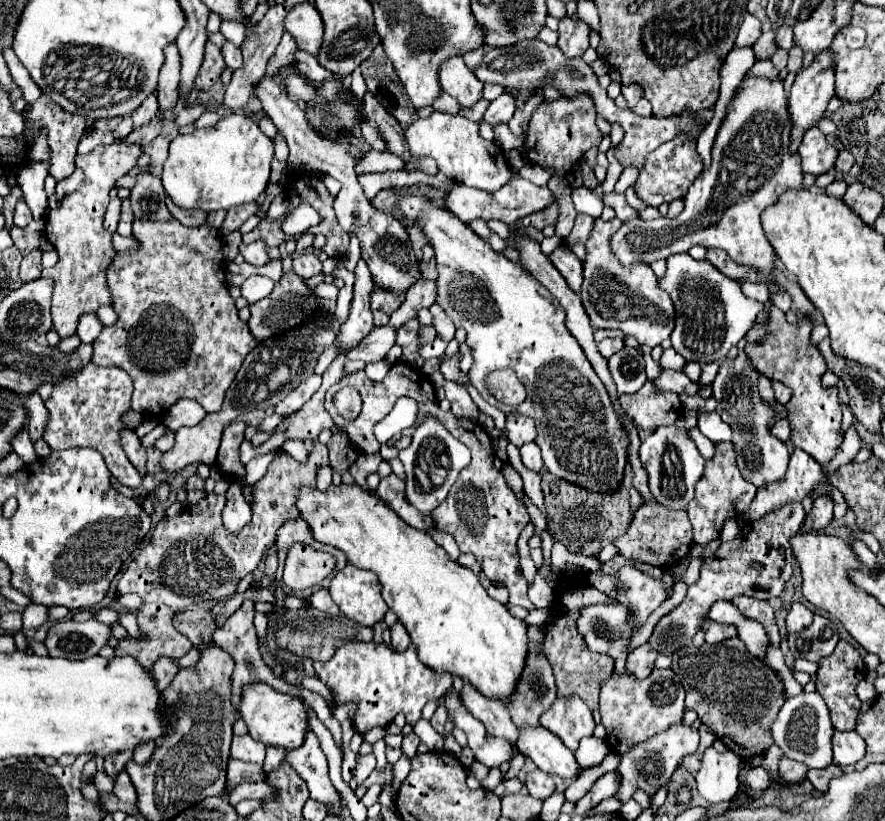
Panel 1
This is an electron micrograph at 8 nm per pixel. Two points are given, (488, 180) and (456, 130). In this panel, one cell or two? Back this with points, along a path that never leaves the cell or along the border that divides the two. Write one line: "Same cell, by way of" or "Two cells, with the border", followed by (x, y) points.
Same cell, by way of (484, 180)

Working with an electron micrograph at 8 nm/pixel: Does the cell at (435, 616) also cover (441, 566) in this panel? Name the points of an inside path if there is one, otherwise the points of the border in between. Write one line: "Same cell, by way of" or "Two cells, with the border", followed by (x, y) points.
Same cell, by way of (435, 591)

